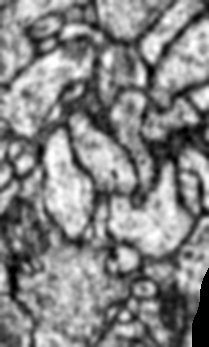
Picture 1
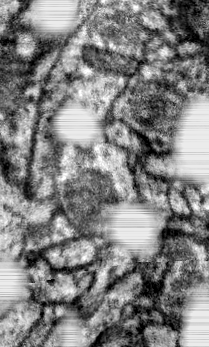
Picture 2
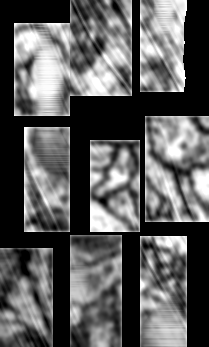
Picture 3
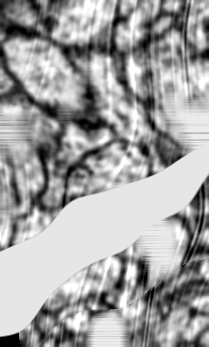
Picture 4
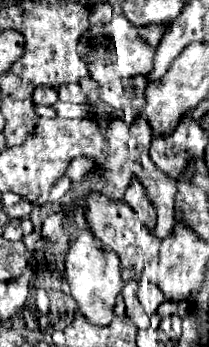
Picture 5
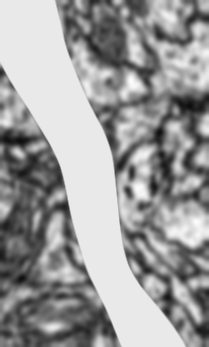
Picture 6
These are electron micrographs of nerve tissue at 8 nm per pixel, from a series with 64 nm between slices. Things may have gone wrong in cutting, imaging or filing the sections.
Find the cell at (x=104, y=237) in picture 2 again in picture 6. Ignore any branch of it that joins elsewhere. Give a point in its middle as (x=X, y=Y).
(x=189, y=71)

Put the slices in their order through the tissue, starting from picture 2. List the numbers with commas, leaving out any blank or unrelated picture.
2, 3, 6, 4, 5, 1

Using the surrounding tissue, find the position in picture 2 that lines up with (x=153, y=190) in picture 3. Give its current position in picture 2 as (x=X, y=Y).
(x=83, y=322)

